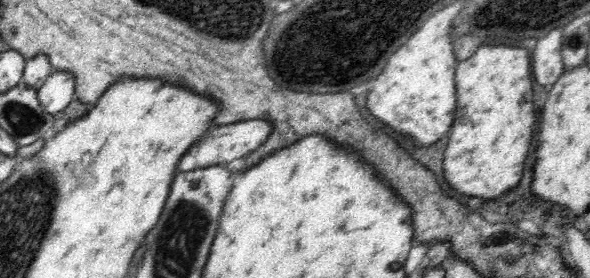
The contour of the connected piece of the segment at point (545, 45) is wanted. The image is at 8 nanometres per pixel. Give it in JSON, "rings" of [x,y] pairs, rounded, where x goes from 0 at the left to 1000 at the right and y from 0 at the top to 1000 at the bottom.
{"rings":[[[947,108],[931,115],[927,129],[920,129],[910,165],[903,176],[898,201],[900,252],[903,288],[914,309],[927,309],[927,302],[941,302],[954,259],[953,216],[949,205],[949,137]]]}

